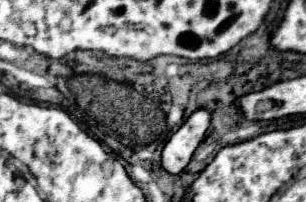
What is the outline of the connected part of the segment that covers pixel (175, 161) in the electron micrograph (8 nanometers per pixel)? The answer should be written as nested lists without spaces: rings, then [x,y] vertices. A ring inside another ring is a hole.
[[[205,109],[195,111],[185,121],[185,125],[177,133],[173,133],[171,139],[165,143],[161,153],[161,167],[171,175],[179,175],[191,161],[197,145],[203,141],[207,127],[209,127],[209,111]]]

